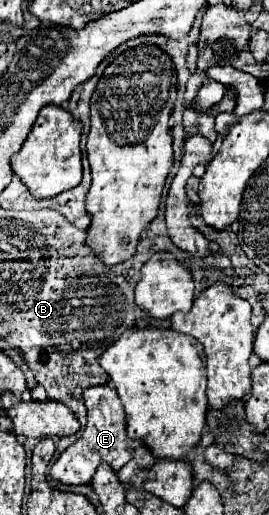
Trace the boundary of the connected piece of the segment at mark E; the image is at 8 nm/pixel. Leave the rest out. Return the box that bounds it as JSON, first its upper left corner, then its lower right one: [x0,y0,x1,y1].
[50,384,156,486]

